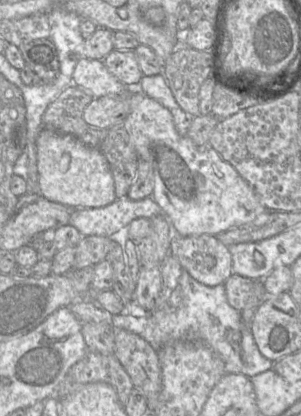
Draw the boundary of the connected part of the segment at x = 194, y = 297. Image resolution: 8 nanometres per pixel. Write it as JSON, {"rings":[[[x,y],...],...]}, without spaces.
{"rings":[[[182,270],[178,282],[183,293],[179,307],[164,307],[149,313],[124,310],[121,314],[112,316],[111,325],[139,335],[156,352],[175,343],[200,341],[208,345],[223,360],[226,374],[239,373],[251,378],[273,369],[274,362],[261,354],[251,328],[241,319],[240,311],[228,303],[224,283],[206,286],[195,280],[186,270]]]}

